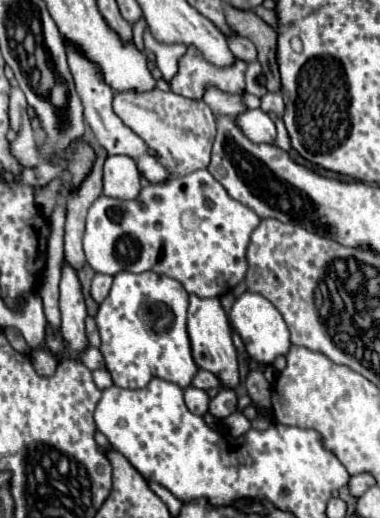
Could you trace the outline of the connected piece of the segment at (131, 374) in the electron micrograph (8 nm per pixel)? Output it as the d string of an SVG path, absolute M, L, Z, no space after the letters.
M118 272L112 282L112 290L108 298L100 304L96 314L96 324L100 330L106 368L112 374L112 380L120 388L144 388L152 378L162 378L178 384L180 388L190 386L198 366L192 360L190 340L187 332L187 309L189 294L182 284L174 278L156 274L156 272Z

